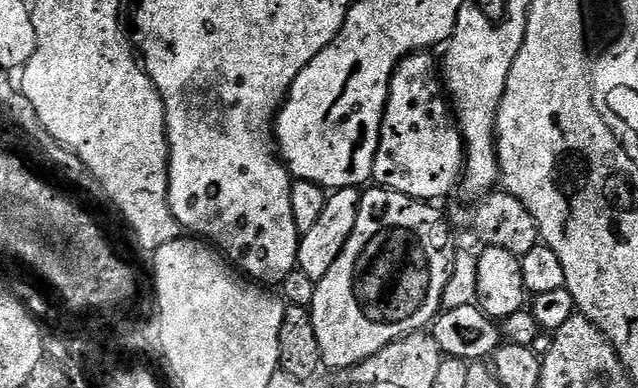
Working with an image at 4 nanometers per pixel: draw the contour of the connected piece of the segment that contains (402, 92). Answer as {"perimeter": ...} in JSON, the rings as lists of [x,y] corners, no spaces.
{"perimeter":[[[428,52],[408,54],[396,65],[372,173],[375,185],[429,204],[461,185],[466,161],[464,136],[446,93],[441,67],[432,56]]]}

